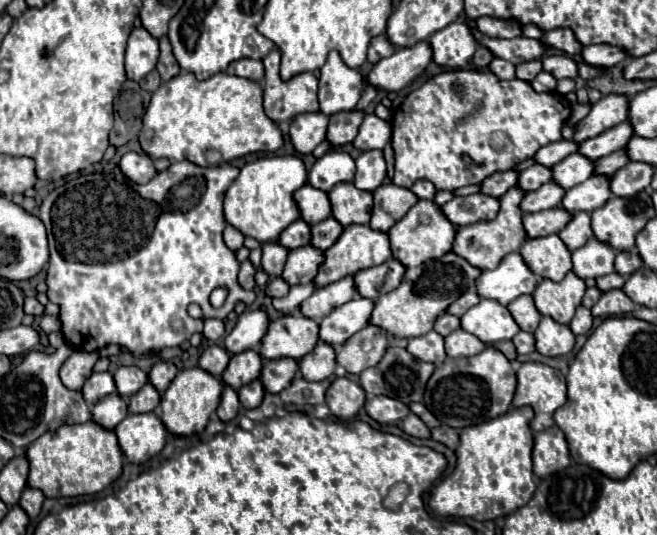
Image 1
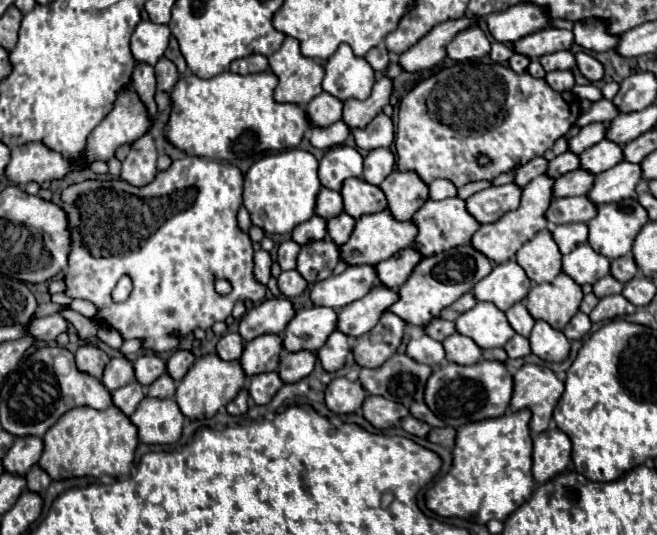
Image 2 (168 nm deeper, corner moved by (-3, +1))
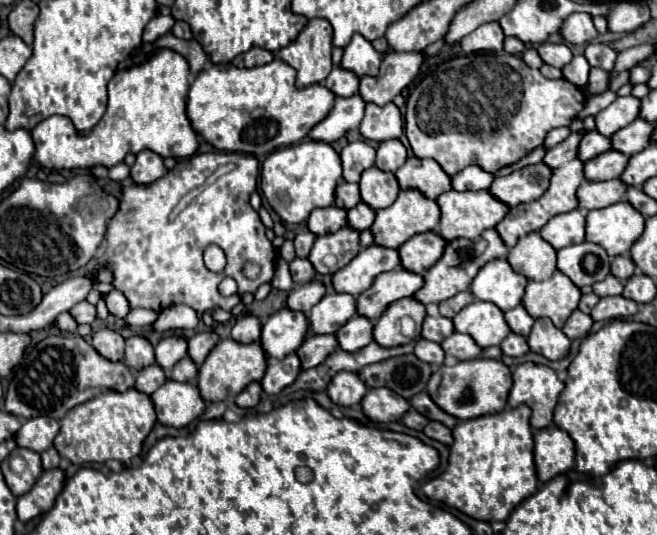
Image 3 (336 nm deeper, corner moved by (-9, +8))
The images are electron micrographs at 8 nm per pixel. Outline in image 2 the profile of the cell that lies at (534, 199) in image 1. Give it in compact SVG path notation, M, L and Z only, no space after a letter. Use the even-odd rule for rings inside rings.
M580 169L564 175L564 177L558 177L554 181L554 187L552 187L552 197L554 199L560 199L560 197L578 197L578 195L586 195L588 189L592 187L592 173L584 173Z

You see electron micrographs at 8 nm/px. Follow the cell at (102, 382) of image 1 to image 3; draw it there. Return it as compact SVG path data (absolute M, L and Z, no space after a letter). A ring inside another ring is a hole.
M130 336L126 340L126 356L124 362L132 368L132 370L142 370L144 366L150 366L156 362L154 358L154 346L150 340L146 340L144 336Z

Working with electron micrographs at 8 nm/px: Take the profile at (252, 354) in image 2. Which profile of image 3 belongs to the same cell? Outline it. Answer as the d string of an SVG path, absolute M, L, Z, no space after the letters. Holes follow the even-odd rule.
M282 308L274 312L262 328L262 346L268 358L284 358L298 350L310 330L310 322L304 312Z

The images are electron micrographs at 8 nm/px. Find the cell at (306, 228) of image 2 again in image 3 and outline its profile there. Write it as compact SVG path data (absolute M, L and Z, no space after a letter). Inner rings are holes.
M326 206L326 208L316 208L310 218L308 218L308 228L310 232L314 232L316 236L322 234L330 234L330 232L338 232L342 226L348 224L346 220L346 210L338 208L338 206Z

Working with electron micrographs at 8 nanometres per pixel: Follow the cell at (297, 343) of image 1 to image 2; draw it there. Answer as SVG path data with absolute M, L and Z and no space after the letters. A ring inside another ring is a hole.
M312 307L296 311L282 333L282 347L290 353L320 349L328 335L336 329L336 311L328 307Z

